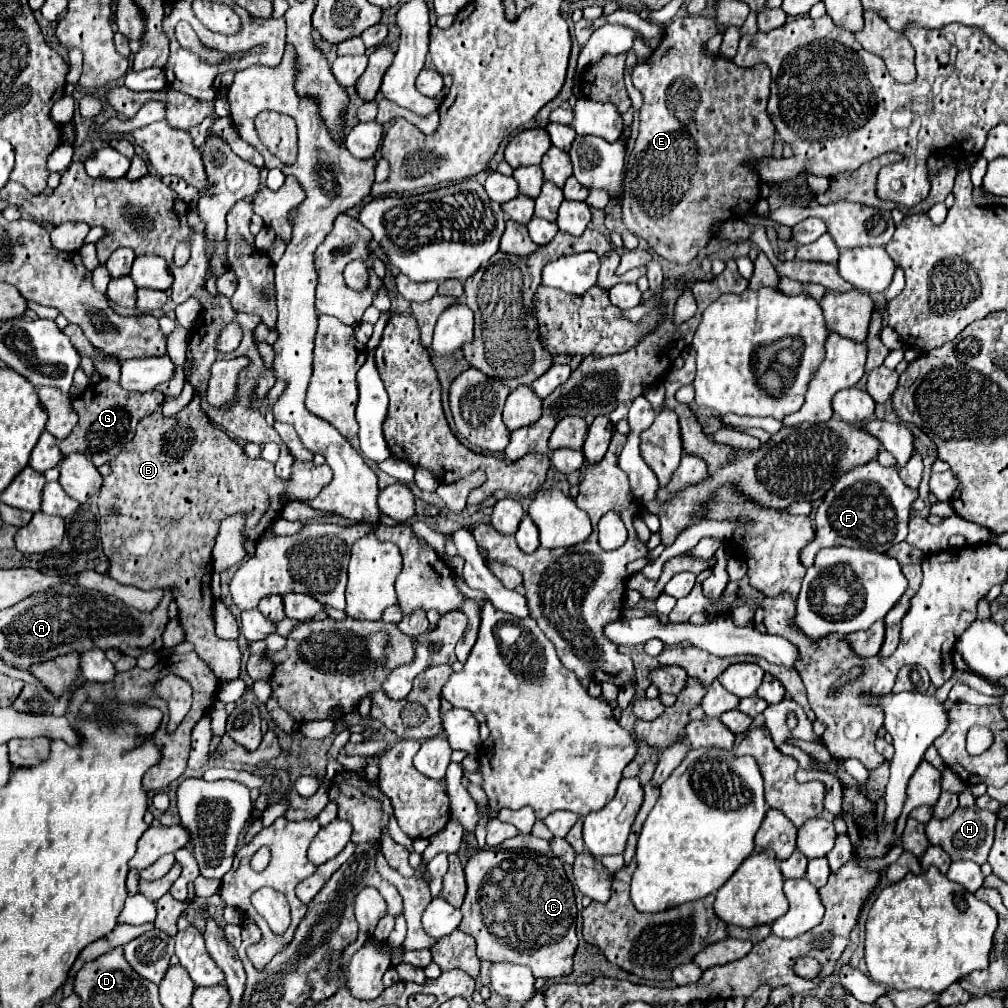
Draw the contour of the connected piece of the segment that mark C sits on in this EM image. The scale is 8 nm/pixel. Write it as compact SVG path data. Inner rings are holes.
M478 849L464 867L468 893L462 903L464 919L460 931L476 939L476 955L486 961L522 963L532 969L534 977L554 979L572 973L572 959L578 947L576 939L576 901L572 885L564 873L562 861L534 851Z

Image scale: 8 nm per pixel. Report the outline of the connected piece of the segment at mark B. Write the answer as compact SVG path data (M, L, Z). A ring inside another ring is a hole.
M198 395L188 403L178 415L164 417L160 411L144 417L138 423L134 439L110 461L110 475L104 477L102 489L98 493L98 509L102 515L100 521L100 541L102 551L110 561L108 575L124 585L134 585L140 589L166 587L172 589L174 600L180 609L180 625L186 631L186 641L194 645L194 651L214 669L218 679L234 681L240 671L240 649L236 641L218 639L214 633L212 603L214 595L210 591L210 573L212 573L212 547L218 535L220 521L236 513L248 513L248 531L246 531L246 551L254 555L256 539L272 525L282 513L282 495L288 491L296 501L314 499L322 487L332 481L332 469L328 465L314 465L314 461L296 461L292 467L292 479L282 481L274 475L274 463L264 461L262 457L250 459L244 449L220 429L210 425L210 419L200 409ZM118 507L118 515L110 515L110 509ZM140 533L150 537L148 545L144 539L136 539Z

